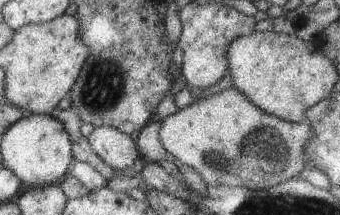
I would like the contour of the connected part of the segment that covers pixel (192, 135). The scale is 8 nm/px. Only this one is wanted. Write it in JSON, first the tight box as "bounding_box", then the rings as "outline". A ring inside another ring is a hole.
{"bounding_box":[158,85,312,190],"outline":[[[232,85],[208,98],[192,102],[164,120],[160,120],[158,138],[160,144],[183,165],[194,170],[207,186],[240,186],[248,190],[260,190],[294,179],[308,165],[304,146],[312,140],[312,126],[307,120],[290,123],[259,110]]]}

